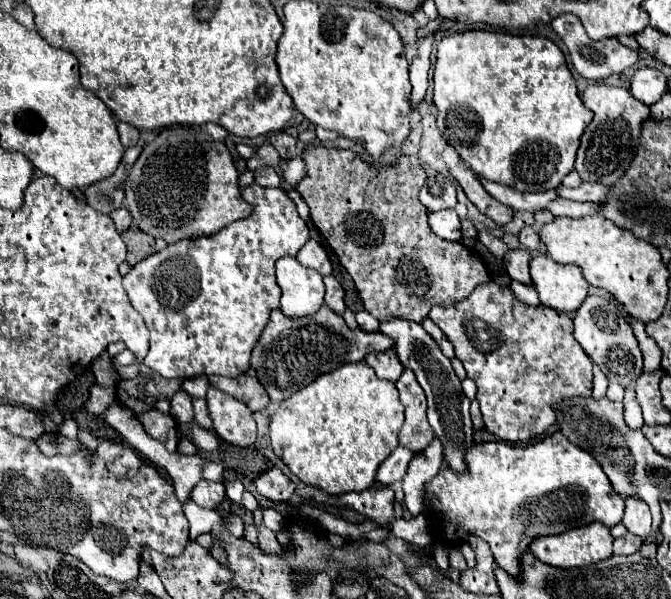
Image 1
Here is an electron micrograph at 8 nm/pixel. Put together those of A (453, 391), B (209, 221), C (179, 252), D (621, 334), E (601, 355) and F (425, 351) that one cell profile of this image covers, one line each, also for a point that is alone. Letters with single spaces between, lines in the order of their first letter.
A F
B
C
D E

